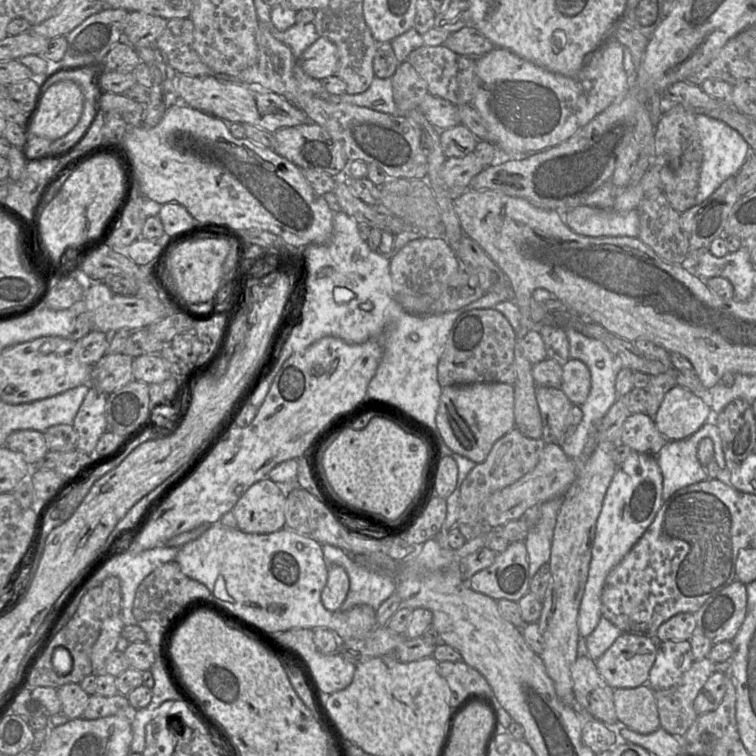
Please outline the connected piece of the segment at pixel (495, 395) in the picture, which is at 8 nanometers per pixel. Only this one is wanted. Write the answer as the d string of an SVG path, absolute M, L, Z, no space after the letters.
M474 383L443 387L436 425L450 450L476 464L482 463L495 442L515 428L513 386L504 383Z

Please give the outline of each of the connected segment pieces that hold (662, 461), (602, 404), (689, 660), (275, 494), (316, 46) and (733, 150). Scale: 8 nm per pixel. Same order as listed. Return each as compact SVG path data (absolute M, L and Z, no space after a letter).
M709 420L690 437L678 441L669 441L658 452L656 460L663 476L663 501L668 499L673 493L681 488L709 479L706 472L706 467L702 466L697 458L698 445L704 438L710 438L712 440L714 448L714 460L723 472L723 478L727 478L727 467L719 430L714 421Z
M564 328L569 340L570 359L577 359L583 362L591 373L591 389L585 402L580 405L583 413L582 421L576 428L574 434L562 445L563 452L570 458L576 458L582 453L587 441L589 430L596 426L605 416L612 405L618 399L615 388L616 377L623 369L621 361L614 356L607 347L598 340L588 338L573 328Z
M664 641L658 645L655 662L649 672L648 685L653 690L676 684L694 663L690 641Z
M270 479L254 483L232 512L237 528L249 534L269 534L285 527L286 487Z
M319 37L299 59L299 65L303 71L318 80L334 76L337 62L336 46L324 37Z
M702 112L695 113L703 153L699 188L694 200L695 205L698 205L709 198L726 179L739 172L750 155L751 149L737 130Z

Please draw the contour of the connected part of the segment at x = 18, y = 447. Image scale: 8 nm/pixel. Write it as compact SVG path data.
M17 430L12 432L5 445L9 449L21 453L29 465L34 465L48 451L44 433L35 430Z

